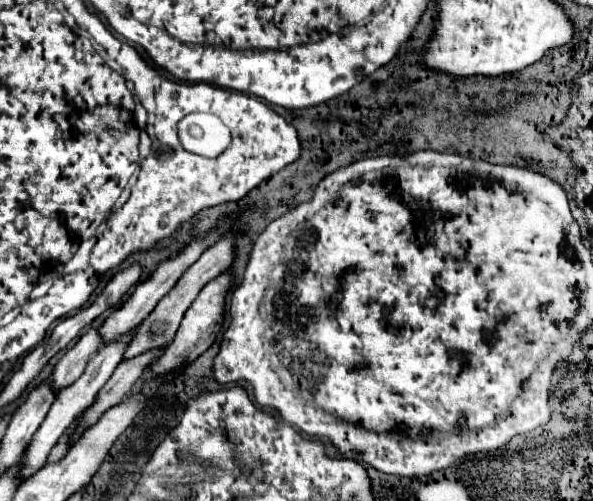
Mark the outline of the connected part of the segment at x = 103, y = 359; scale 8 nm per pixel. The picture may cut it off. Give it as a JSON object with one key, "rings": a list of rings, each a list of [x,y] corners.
{"rings":[[[136,328],[130,330],[130,332],[126,332],[126,334],[122,334],[122,336],[118,336],[116,340],[108,342],[106,346],[102,346],[102,350],[98,350],[98,354],[94,354],[94,358],[90,358],[90,362],[88,362],[84,374],[82,374],[76,382],[72,382],[70,386],[62,388],[62,390],[56,394],[56,400],[54,400],[54,404],[52,404],[52,408],[50,408],[46,420],[42,422],[42,426],[38,428],[38,432],[34,434],[34,438],[32,438],[28,450],[26,450],[26,462],[24,462],[24,468],[20,470],[20,474],[22,474],[24,478],[28,478],[30,474],[34,474],[34,470],[38,470],[38,468],[44,466],[50,448],[58,442],[58,438],[62,436],[62,432],[72,424],[72,420],[74,420],[82,410],[86,410],[88,406],[94,404],[94,398],[98,396],[98,392],[100,392],[100,388],[106,384],[106,380],[112,376],[114,368],[122,362],[124,352],[126,352],[126,348],[130,346],[130,342],[132,342],[134,336],[136,336]]]}

